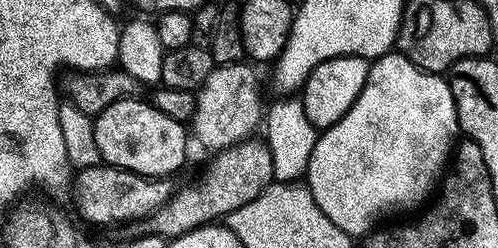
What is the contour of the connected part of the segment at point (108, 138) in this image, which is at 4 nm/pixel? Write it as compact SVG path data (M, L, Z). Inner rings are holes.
M130 97L109 103L109 107L105 107L105 111L101 111L93 120L93 139L97 139L97 151L108 165L133 171L142 177L171 177L187 161L188 126L177 119L169 119L169 115L162 113L150 100Z

